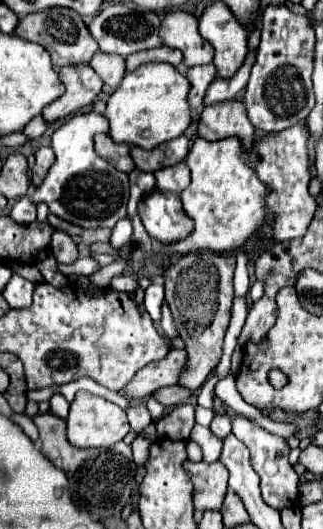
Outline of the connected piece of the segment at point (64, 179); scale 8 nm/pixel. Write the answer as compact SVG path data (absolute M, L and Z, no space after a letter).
M82 113L74 115L66 121L58 131L52 135L52 149L56 155L54 165L48 169L44 181L28 193L34 205L46 203L48 211L68 223L76 223L80 227L114 227L116 221L124 219L130 189L128 189L128 175L114 169L102 157L94 153L94 135L106 133L108 123L104 115L98 113Z

